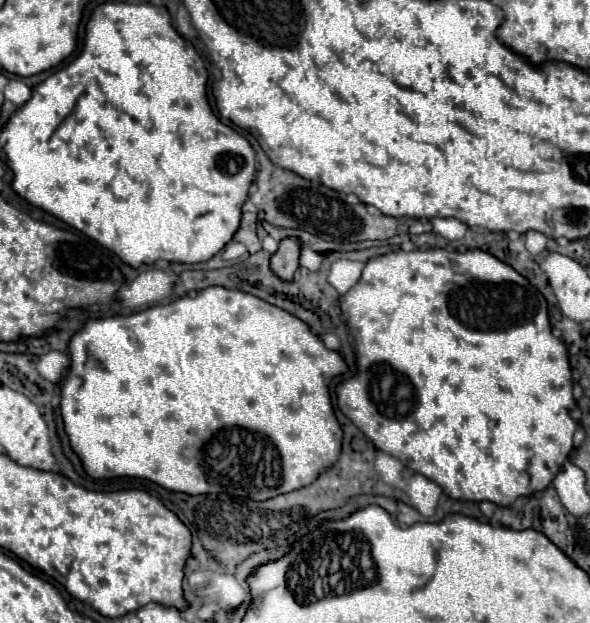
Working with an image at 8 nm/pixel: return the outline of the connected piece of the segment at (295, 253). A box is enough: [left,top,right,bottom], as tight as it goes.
[270,238,300,282]

